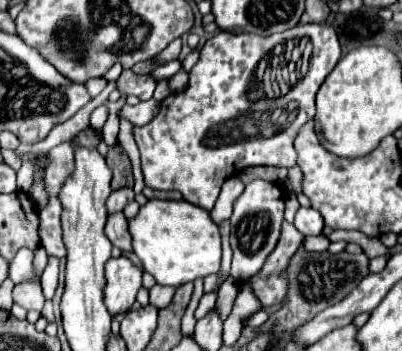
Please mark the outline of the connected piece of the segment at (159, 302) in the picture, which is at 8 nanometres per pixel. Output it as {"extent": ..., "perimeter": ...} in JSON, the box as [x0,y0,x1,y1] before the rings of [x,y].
{"extent":[149,284,175,308],"perimeter":[[[155,284],[149,290],[149,302],[155,308],[165,308],[165,306],[169,306],[169,300],[173,298],[173,292],[175,292],[173,286],[159,286],[159,284]]]}

